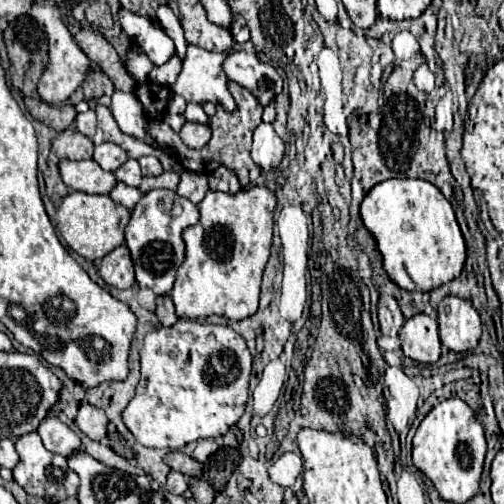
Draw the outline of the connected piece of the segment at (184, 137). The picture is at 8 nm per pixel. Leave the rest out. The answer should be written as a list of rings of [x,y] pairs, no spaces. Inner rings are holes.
[[[187,121],[179,131],[179,137],[189,149],[203,149],[207,145],[207,139],[211,139],[211,129],[207,125]]]

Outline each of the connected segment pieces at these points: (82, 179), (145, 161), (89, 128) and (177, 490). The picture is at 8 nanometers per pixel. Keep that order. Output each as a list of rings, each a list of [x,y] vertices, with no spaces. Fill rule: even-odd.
[[[61,159],[59,161],[59,171],[61,171],[63,183],[71,191],[109,195],[111,189],[117,185],[115,173],[103,171],[101,165],[95,163],[93,159],[83,159],[83,161]]]
[[[153,155],[139,157],[137,161],[139,161],[141,171],[143,171],[143,175],[145,175],[145,177],[151,177],[151,175],[161,175],[161,173],[163,173],[163,167],[161,167],[159,159],[157,159],[157,157],[153,157]]]
[[[89,109],[87,113],[79,113],[79,115],[75,117],[75,125],[77,125],[77,129],[79,129],[83,135],[93,137],[93,135],[95,135],[95,125],[97,125],[95,111]]]
[[[171,471],[171,473],[167,475],[165,489],[167,489],[169,493],[173,493],[173,495],[183,495],[183,493],[189,489],[187,477],[185,477],[183,473],[179,473],[179,471]]]

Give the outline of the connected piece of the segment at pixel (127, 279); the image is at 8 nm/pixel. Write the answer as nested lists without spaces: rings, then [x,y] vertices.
[[[125,243],[101,259],[99,275],[107,285],[113,285],[117,289],[129,289],[135,285],[135,271]]]

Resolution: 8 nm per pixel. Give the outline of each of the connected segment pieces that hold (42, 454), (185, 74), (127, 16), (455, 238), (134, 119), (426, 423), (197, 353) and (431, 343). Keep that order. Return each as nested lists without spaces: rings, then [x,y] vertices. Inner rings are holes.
[[[33,431],[33,433],[27,433],[23,437],[19,437],[19,441],[15,443],[17,447],[17,453],[21,457],[19,465],[13,469],[13,477],[15,481],[31,495],[39,495],[39,497],[47,497],[49,495],[49,501],[51,503],[57,503],[61,499],[67,499],[69,495],[73,497],[79,489],[79,475],[69,469],[67,465],[67,457],[63,455],[57,455],[57,453],[51,453],[45,449],[41,437]]]
[[[189,45],[183,69],[171,87],[173,93],[193,103],[219,103],[225,111],[235,111],[235,101],[227,91],[227,77],[223,73],[223,55],[203,51],[201,47]]]
[[[127,9],[117,11],[119,23],[123,31],[147,53],[147,57],[153,61],[153,65],[163,65],[175,55],[173,39],[153,25],[149,17],[139,17]]]
[[[387,179],[377,183],[361,203],[361,221],[373,235],[377,251],[383,259],[383,269],[389,279],[407,291],[433,291],[443,283],[459,277],[465,263],[465,239],[455,219],[451,203],[443,193],[423,179]]]
[[[115,90],[111,97],[111,107],[109,109],[111,109],[111,113],[113,113],[113,117],[115,117],[115,121],[117,121],[117,125],[121,127],[123,133],[133,135],[139,141],[145,141],[147,145],[159,147],[147,131],[147,119],[143,115],[143,107],[137,101],[134,93],[123,93]]]
[[[447,399],[435,405],[425,415],[413,437],[413,465],[431,479],[441,499],[451,503],[465,503],[479,491],[485,453],[484,426],[461,399]]]
[[[179,319],[173,327],[161,327],[145,337],[141,349],[141,379],[135,389],[135,397],[123,409],[121,419],[133,437],[145,447],[179,449],[191,441],[205,437],[219,437],[227,433],[243,415],[249,397],[251,353],[239,333],[227,325],[197,323],[191,319]],[[213,355],[213,377],[207,373],[209,359]]]
[[[417,313],[405,321],[401,333],[403,353],[419,363],[437,363],[441,355],[437,321],[425,313]]]

